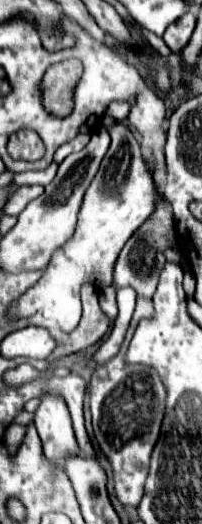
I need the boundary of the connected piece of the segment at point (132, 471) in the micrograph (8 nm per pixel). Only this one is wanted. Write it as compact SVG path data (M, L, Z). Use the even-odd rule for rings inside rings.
M137 298L137 308L127 330L121 352L111 358L107 364L97 366L91 376L91 414L93 430L99 442L99 448L113 464L115 474L115 492L123 506L137 506L143 496L143 486L149 474L149 458L161 434L161 422L165 416L165 386L155 368L129 366L125 362L127 344L143 318L153 318L153 302Z

